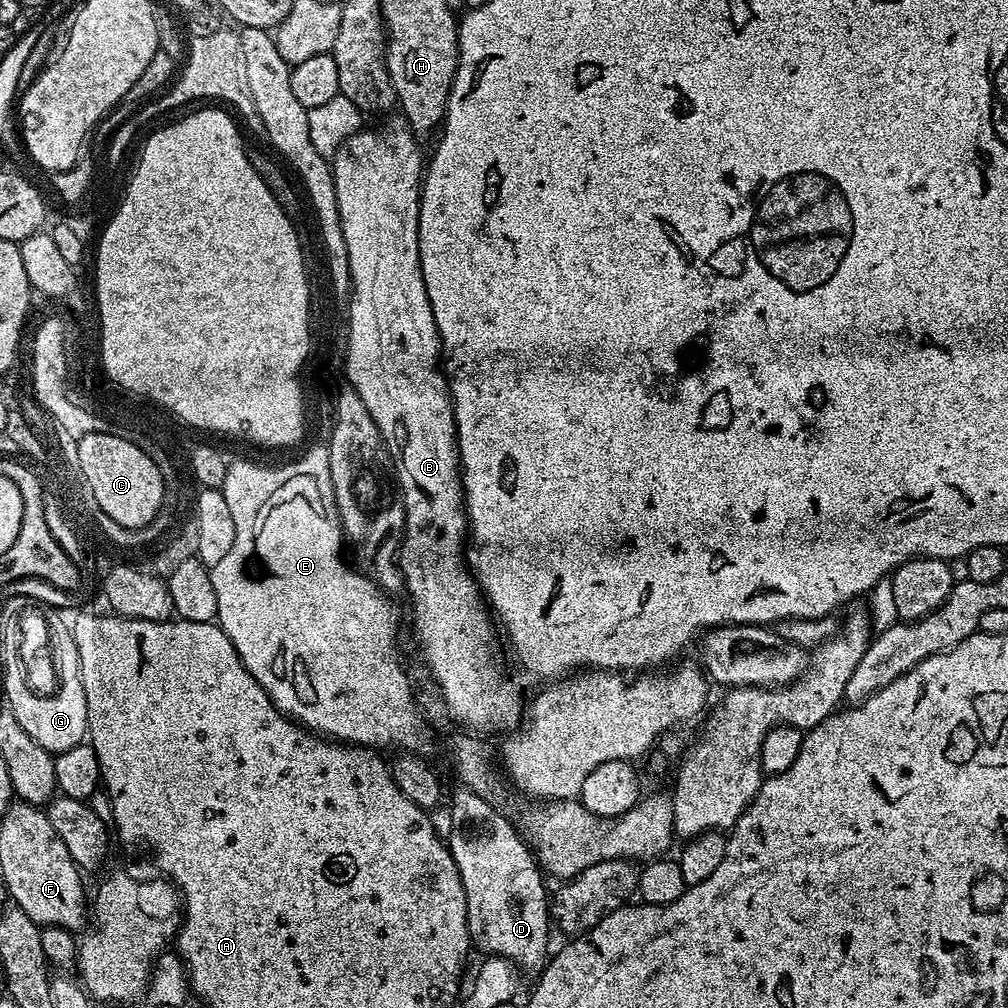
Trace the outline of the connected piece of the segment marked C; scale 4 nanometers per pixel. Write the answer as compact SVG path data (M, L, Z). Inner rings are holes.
M115 431L88 433L76 440L78 462L98 505L122 527L146 527L164 507L164 480L146 453Z

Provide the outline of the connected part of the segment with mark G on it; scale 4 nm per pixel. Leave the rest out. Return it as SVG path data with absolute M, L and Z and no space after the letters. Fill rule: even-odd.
M56 608L47 609L44 612L46 618L46 630L50 634L50 650L52 661L56 667L58 687L50 696L40 696L28 686L27 680L2 680L2 696L7 707L18 718L18 723L42 750L50 753L65 752L74 746L85 743L88 735L88 707L86 706L86 690L82 690L82 678L80 677L80 659L78 658L78 646L72 633L69 621L60 617Z

